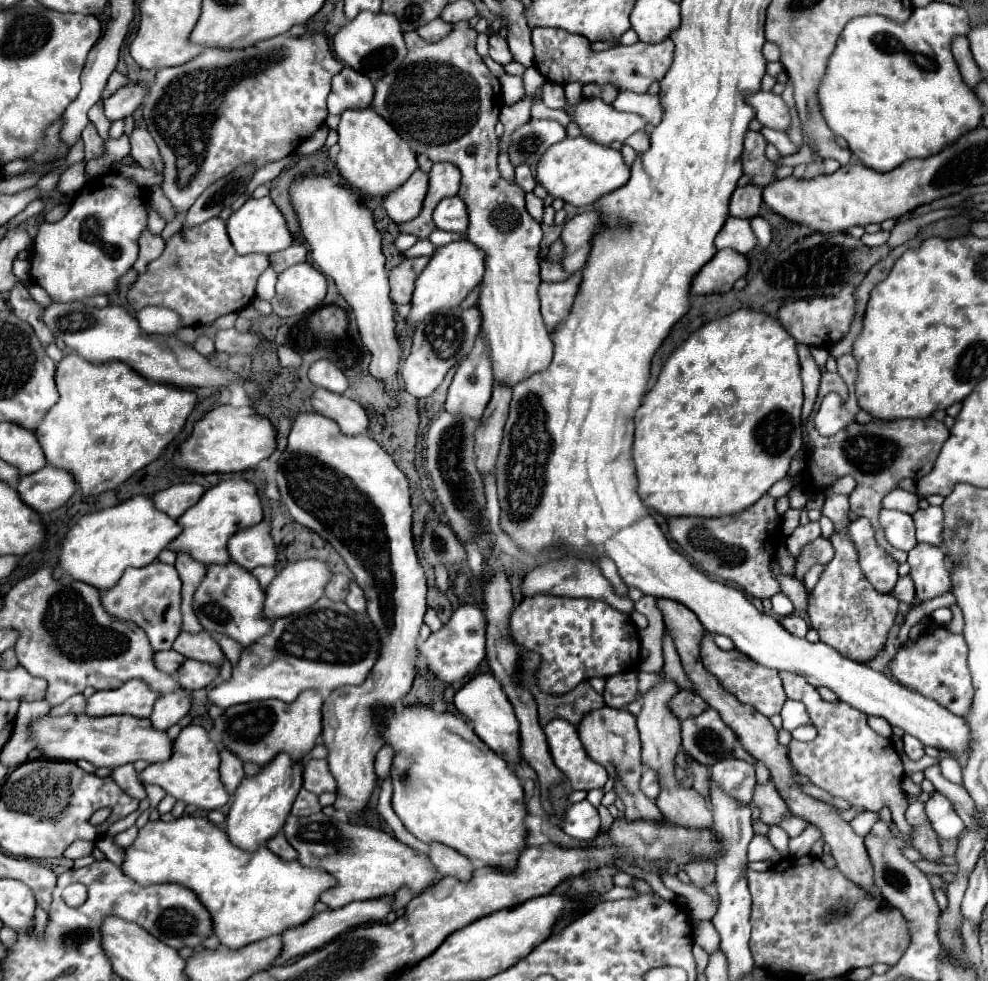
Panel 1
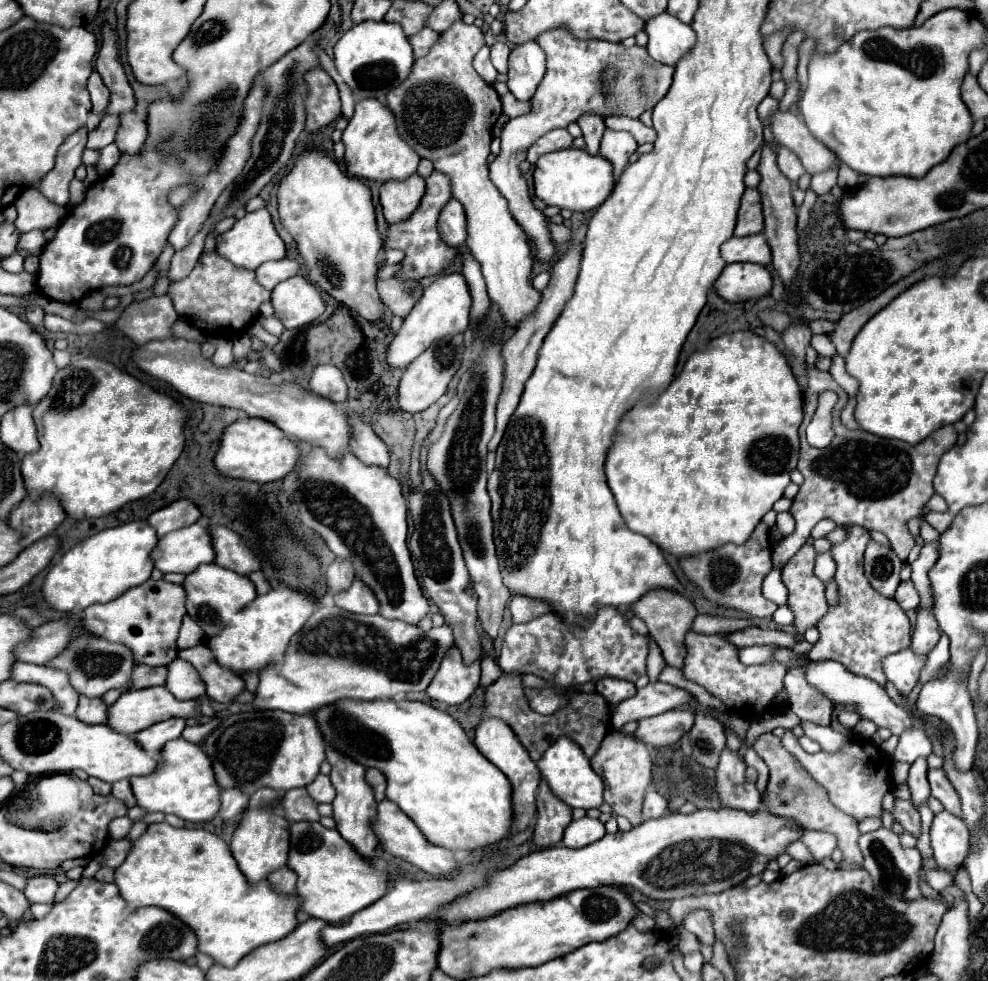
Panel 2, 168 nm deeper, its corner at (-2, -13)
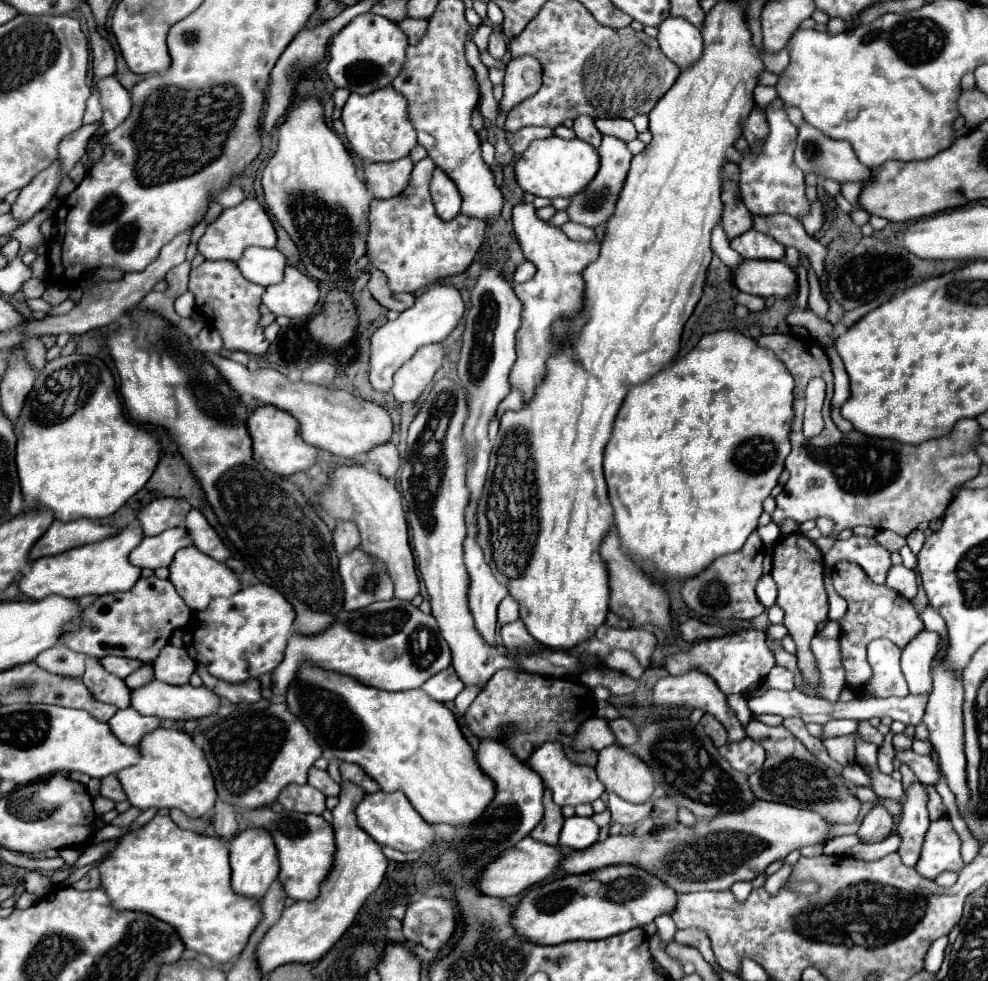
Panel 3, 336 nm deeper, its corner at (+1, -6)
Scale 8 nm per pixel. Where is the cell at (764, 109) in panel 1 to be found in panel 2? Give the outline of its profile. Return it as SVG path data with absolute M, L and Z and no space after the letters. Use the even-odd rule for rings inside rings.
M776 112L772 116L774 140L780 146L788 146L796 152L808 174L826 172L838 166L838 158L820 140L816 140L806 128L804 120L792 112Z

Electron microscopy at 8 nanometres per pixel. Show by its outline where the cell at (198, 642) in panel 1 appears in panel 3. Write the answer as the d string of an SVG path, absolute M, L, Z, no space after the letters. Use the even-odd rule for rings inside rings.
M197 665L197 675L203 679L203 685L207 689L213 689L213 693L217 693L221 699L227 699L231 703L255 703L261 699L257 679L249 679L243 683L227 683L209 675L209 671L203 665Z

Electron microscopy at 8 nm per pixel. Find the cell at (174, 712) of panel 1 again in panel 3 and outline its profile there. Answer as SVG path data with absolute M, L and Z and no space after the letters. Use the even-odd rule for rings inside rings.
M127 707L127 709L119 709L111 719L109 719L109 727L111 731L121 737L121 741L125 745L133 745L137 747L141 737L145 737L147 733L159 729L163 723L163 719L159 717L141 717L135 709Z

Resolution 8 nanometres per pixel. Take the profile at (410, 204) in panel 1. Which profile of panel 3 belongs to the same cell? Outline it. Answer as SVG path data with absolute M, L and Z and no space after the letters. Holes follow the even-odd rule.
M403 157L393 163L369 163L365 167L367 189L377 199L397 197L397 193L403 193L405 185L409 185L411 171L413 171L411 157Z

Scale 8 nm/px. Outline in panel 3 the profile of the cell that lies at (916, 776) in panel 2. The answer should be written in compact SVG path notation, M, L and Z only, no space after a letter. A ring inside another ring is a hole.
M919 781L911 783L907 787L907 799L903 803L903 815L897 827L897 833L901 835L903 843L899 847L901 861L907 867L915 867L919 857L921 857L921 847L923 847L923 837L929 827L929 817L927 817L927 787L921 785Z

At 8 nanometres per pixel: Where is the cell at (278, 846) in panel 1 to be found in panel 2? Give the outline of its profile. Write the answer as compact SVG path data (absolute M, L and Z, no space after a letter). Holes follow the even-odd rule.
M284 866L282 870L268 876L268 882L270 882L272 890L282 894L282 896L294 896L296 894L296 890L294 890L296 888L296 874L288 866Z

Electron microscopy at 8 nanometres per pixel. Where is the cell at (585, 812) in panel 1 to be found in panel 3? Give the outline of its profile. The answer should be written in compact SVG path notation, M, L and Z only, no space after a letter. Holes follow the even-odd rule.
M573 815L573 817L565 819L559 845L571 847L571 849L585 849L585 847L593 845L597 841L597 837L599 837L599 827L593 823L593 819Z

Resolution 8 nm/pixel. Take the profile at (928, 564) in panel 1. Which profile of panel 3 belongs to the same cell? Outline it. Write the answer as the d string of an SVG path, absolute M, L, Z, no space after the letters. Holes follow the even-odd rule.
M923 629L903 649L901 667L911 693L931 691L931 661L939 649L939 633Z

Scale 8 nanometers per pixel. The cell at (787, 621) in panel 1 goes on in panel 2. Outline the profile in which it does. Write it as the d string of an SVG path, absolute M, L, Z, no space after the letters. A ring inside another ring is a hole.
M748 626L744 630L730 632L730 634L726 634L726 640L730 644L734 644L736 648L746 648L746 646L756 646L756 644L778 644L784 648L792 648L792 644L796 644L796 638L786 632L762 630L756 626Z

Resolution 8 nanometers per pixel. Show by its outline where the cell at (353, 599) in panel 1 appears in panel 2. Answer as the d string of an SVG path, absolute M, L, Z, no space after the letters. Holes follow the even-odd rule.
M354 578L348 590L338 592L334 596L334 602L338 608L344 608L346 612L352 612L352 614L378 614L380 610L378 598L360 578Z

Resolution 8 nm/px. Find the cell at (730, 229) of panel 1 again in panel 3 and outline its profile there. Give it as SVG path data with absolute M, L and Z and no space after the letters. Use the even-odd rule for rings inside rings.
M755 229L731 239L729 245L743 259L773 259L773 261L779 261L785 255L783 245L779 245L777 241L773 241L773 237L767 237L765 233L759 233Z

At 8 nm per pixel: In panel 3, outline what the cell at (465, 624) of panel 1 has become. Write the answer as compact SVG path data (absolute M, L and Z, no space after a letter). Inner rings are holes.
M447 667L445 671L433 675L429 681L425 681L425 685L421 687L431 699L441 701L441 703L449 703L453 701L461 691L463 691L463 683L457 677L453 667Z

